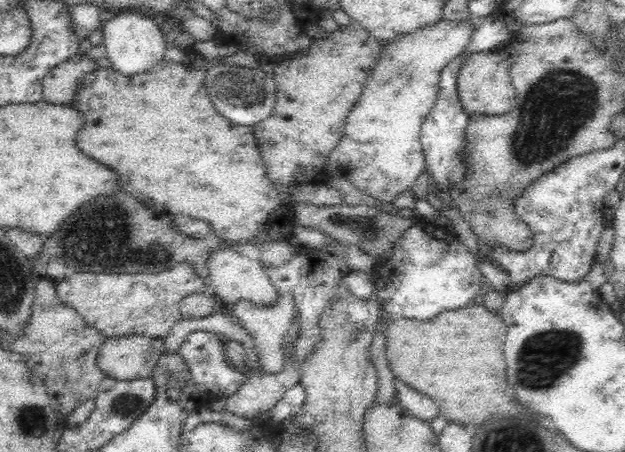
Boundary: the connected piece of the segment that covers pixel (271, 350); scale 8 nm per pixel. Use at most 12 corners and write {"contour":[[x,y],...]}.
{"contour":[[291,296],[244,299],[231,316],[253,337],[265,373],[285,369],[281,343],[294,323]]}

